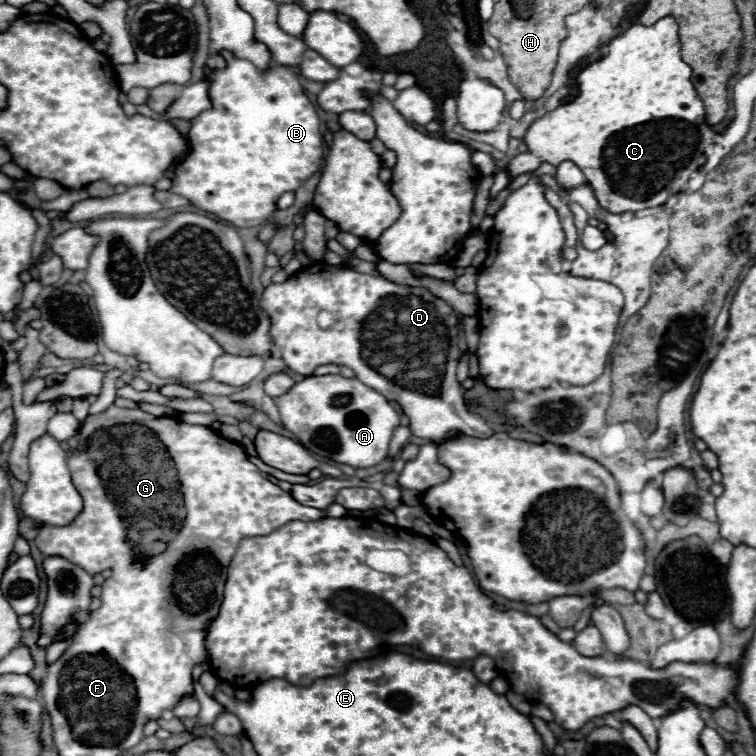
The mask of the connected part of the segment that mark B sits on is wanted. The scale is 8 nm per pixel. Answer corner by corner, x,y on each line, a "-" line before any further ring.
230,50
218,54
226,60
224,68
204,66
212,108
190,120
190,150
176,164
170,190
236,228
260,226
270,220
284,192
296,192
318,172
322,160
320,120
290,68
274,64
258,70

